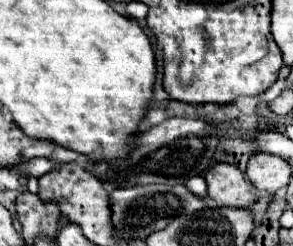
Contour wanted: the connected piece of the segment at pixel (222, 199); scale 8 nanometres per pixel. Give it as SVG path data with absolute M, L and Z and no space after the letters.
M213 164L205 172L205 180L209 198L215 200L217 206L249 208L255 202L255 196L251 194L251 184L233 164Z

